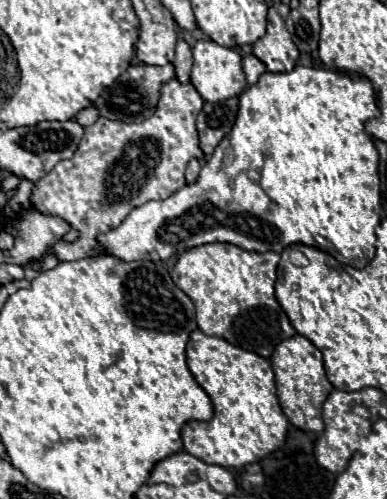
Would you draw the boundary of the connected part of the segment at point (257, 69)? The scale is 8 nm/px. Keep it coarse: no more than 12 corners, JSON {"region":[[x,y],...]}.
{"region":[[254,55],[242,59],[246,81],[250,85],[266,71]]}

